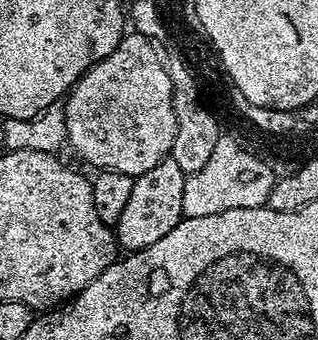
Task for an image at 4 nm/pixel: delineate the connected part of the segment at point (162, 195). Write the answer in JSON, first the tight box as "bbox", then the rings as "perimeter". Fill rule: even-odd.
{"bbox":[115,157,185,252],"perimeter":[[[167,157],[155,165],[155,169],[147,169],[147,173],[136,176],[131,189],[131,198],[127,201],[123,214],[115,224],[118,248],[126,252],[142,251],[147,245],[155,245],[159,237],[167,237],[175,225],[183,218],[183,185],[185,174],[179,165],[175,165],[172,157]],[[126,247],[126,248],[125,248]]]}

